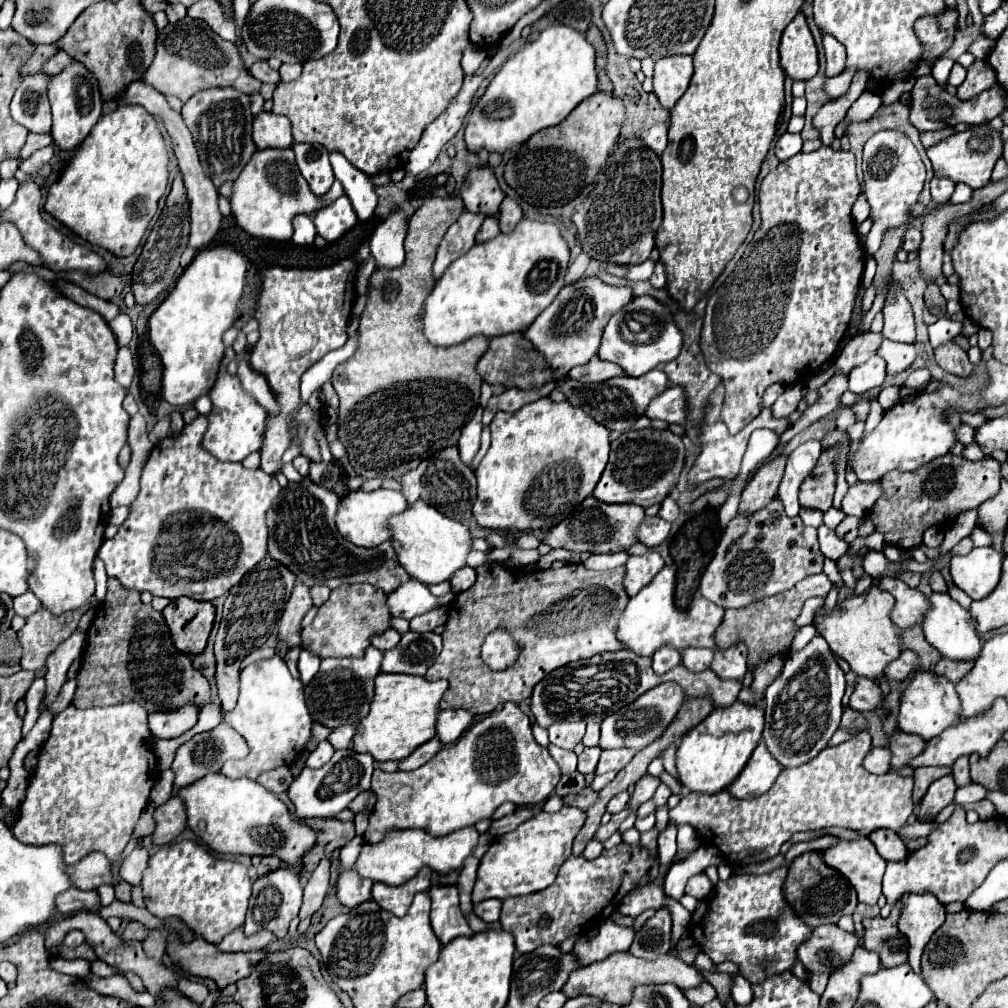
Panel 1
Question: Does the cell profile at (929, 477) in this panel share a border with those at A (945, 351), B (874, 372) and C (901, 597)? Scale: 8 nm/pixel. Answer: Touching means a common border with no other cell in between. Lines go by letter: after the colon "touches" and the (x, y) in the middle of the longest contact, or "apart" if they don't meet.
A: apart
B: apart
C: apart

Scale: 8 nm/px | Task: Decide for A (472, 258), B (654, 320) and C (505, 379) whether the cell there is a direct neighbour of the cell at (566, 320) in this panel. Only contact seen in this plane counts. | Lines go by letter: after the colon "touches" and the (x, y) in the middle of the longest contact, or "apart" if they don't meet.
A: touches (543, 309)
B: touches (606, 324)
C: touches (539, 354)

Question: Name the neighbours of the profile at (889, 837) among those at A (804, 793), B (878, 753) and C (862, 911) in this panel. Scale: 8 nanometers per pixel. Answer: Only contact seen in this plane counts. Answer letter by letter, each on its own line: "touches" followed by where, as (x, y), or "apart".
A: touches (882, 828)
B: apart
C: apart

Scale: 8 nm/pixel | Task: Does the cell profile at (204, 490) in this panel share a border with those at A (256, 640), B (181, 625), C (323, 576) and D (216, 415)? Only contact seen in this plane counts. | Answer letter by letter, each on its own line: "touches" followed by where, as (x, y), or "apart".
A: touches (245, 575)
B: touches (191, 598)
C: touches (266, 524)
D: touches (207, 450)

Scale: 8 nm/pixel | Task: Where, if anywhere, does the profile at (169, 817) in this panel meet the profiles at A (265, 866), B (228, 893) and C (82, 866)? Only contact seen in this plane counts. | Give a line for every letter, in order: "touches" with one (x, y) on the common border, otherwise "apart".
A: apart
B: touches (164, 844)
C: apart

